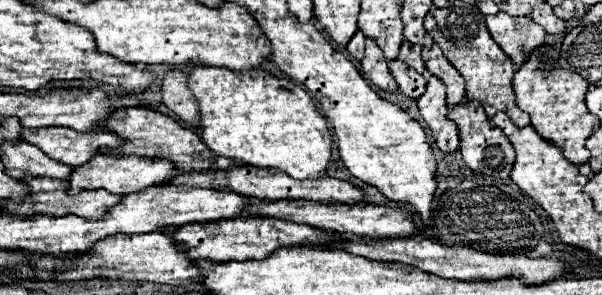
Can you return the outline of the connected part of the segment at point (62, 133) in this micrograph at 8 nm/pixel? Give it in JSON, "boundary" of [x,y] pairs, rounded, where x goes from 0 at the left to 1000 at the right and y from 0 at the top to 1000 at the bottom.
{"boundary":[[[40,434],[33,468],[120,569],[150,549],[169,502],[189,508],[206,488],[189,447],[126,447],[120,434]]]}

